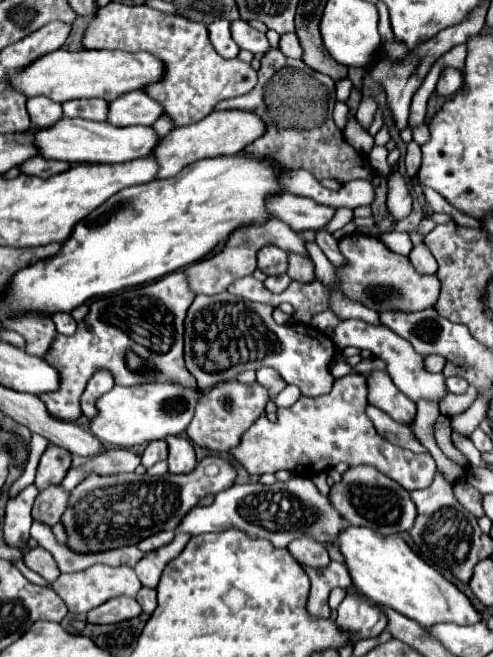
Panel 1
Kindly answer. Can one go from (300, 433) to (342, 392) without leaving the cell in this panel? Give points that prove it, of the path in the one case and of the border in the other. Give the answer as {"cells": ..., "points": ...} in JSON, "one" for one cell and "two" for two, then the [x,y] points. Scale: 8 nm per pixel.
{"cells":"one","points":[[327,419]]}

